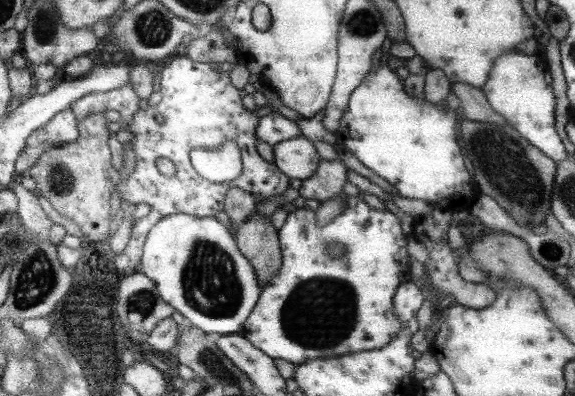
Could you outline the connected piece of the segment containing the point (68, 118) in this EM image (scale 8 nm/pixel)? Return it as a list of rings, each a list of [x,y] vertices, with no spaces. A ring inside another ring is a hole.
[[[66,108],[28,139],[27,149],[24,150],[17,162],[17,172],[29,171],[38,164],[39,158],[42,158],[50,149],[72,144],[78,138],[77,118],[70,108]]]

